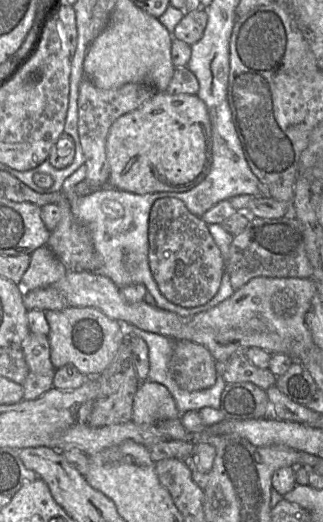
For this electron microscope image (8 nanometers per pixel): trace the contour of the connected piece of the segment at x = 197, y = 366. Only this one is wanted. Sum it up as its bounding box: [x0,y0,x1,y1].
[168,340,217,391]

